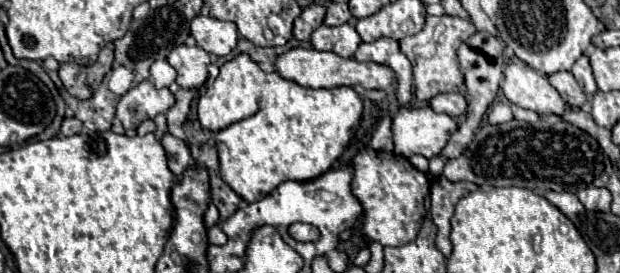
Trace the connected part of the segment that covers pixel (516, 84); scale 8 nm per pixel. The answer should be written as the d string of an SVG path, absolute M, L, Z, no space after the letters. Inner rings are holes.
M510 63L504 69L502 91L510 103L514 103L522 109L540 113L544 117L548 117L548 115L562 117L566 111L564 99L548 83L546 75L530 69L524 63Z

